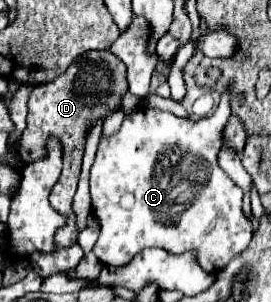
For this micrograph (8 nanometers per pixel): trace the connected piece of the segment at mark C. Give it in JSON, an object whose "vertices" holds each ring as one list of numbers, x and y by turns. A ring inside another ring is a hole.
{"vertices":[[222,94,216,112,208,118,186,120,158,108,138,108,124,118,114,136,100,138,96,160,90,170,92,210,100,222,100,236,92,252,100,262,122,266,142,248,158,246,174,254,196,250,198,264,202,264,206,272,216,274,250,246,252,224,242,214,242,190,218,166,218,152,228,118,230,98,228,94]]}

